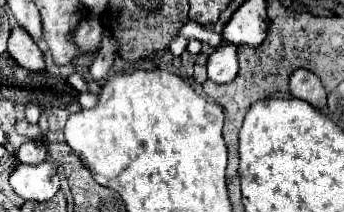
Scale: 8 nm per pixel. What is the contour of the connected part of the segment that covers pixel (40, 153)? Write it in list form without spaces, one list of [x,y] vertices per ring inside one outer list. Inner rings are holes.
[[[33,140],[23,142],[17,150],[17,160],[21,164],[41,164],[41,162],[45,162],[45,158],[47,158],[45,146],[39,142],[33,142]]]

